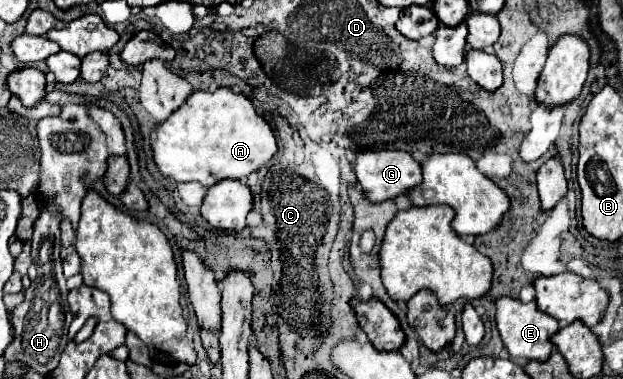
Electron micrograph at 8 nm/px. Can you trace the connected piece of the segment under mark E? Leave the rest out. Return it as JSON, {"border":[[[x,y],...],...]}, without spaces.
{"border":[[[503,297],[495,301],[497,305],[497,329],[501,333],[501,339],[505,343],[505,349],[511,353],[511,357],[521,357],[525,361],[545,361],[553,353],[553,343],[551,335],[559,331],[559,321],[553,319],[551,315],[545,315],[543,311],[537,311],[537,305],[523,303],[513,297]]]}

